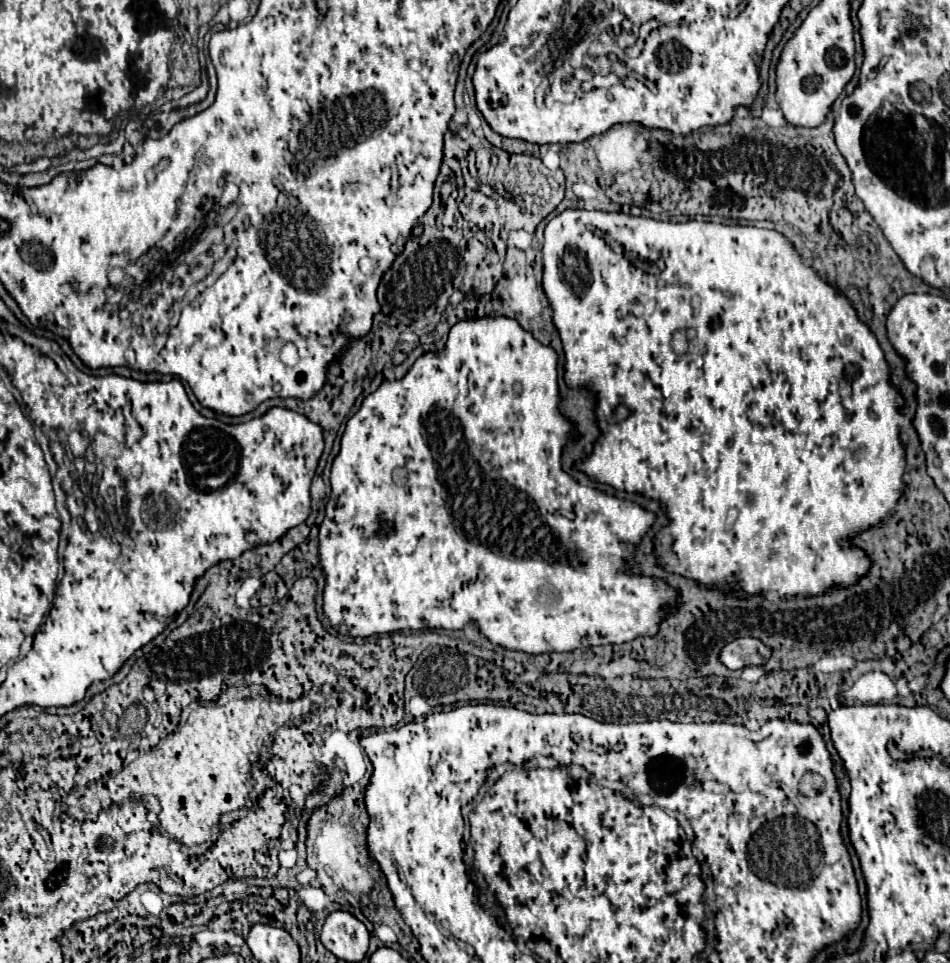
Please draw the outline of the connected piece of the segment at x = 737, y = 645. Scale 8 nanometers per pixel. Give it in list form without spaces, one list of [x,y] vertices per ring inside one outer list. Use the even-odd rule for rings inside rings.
[[[740,638],[724,644],[720,648],[720,662],[730,670],[740,670],[744,666],[762,666],[770,658],[770,648],[756,638]]]

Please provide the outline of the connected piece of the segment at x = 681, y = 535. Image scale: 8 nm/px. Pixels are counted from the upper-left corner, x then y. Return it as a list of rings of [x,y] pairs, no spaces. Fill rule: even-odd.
[[[564,210],[544,228],[542,286],[552,304],[554,324],[566,352],[566,384],[588,386],[598,396],[596,418],[604,434],[596,442],[592,456],[580,462],[578,468],[616,490],[642,492],[644,496],[662,502],[670,518],[666,532],[672,536],[674,552],[680,558],[672,566],[664,562],[666,570],[694,578],[706,586],[726,586],[726,582],[734,580],[732,574],[736,574],[740,584],[736,592],[738,596],[776,590],[780,592],[780,598],[796,594],[816,596],[832,584],[850,586],[868,572],[870,560],[866,554],[858,548],[842,548],[838,540],[884,522],[902,494],[902,474],[906,472],[904,446],[898,440],[898,424],[902,420],[898,408],[902,406],[902,398],[890,384],[890,368],[876,336],[858,320],[852,304],[802,262],[802,256],[782,234],[754,226],[724,226],[698,220],[682,224],[636,218],[618,212]],[[682,328],[694,328],[696,336],[690,342],[688,352],[678,354],[672,350],[670,342],[674,330]],[[730,508],[738,508],[738,518],[730,528],[726,528]]]

